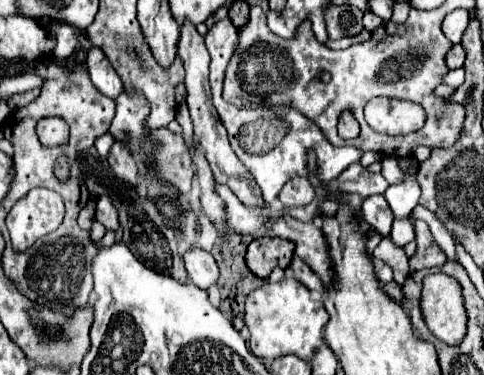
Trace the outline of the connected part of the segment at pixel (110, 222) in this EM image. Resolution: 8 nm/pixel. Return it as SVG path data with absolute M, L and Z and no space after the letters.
M108 194L98 196L98 202L96 202L96 220L102 222L106 228L118 230L118 212L116 212L116 208L112 204L112 198Z

